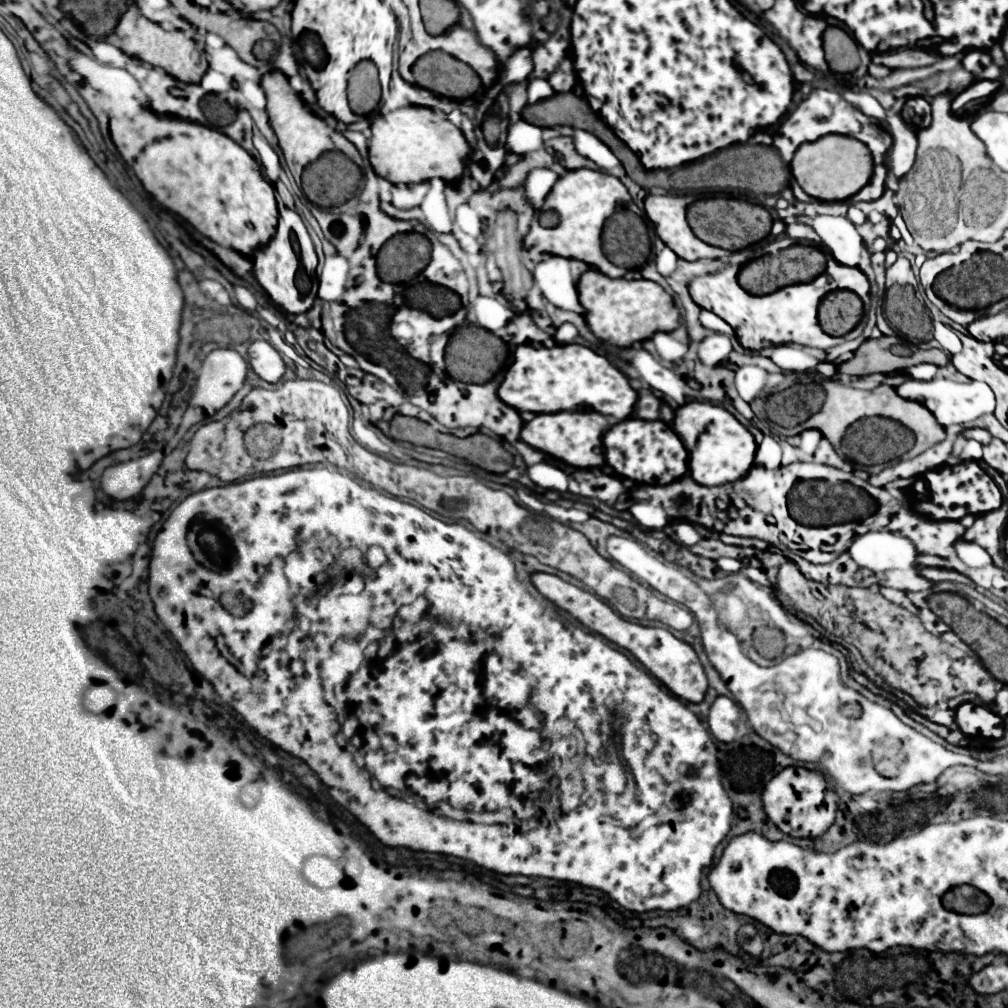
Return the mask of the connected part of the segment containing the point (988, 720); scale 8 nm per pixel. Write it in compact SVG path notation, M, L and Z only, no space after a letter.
M966 702L956 710L956 724L966 736L984 736L984 738L1004 736L1004 720L990 708L972 702Z

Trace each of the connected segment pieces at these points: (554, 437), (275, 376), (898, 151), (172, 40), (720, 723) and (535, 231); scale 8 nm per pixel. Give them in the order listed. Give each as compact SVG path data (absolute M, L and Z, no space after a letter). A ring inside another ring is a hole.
M556 412L536 414L520 430L520 440L528 446L554 456L574 468L600 468L604 464L602 436L610 428L608 420L600 412Z
M256 340L250 344L248 348L248 356L250 356L250 366L252 370L266 382L280 382L282 374L284 374L284 362L280 358L280 354L266 342L266 340Z
M888 114L888 132L892 136L892 172L902 178L914 164L916 136L914 132L894 114Z
M130 4L128 10L122 14L118 26L114 28L114 32L108 36L108 40L118 46L122 52L136 56L156 68L166 70L170 76L182 80L182 82L190 82L190 84L198 84L200 78L204 76L204 72L208 70L208 62L204 58L204 54L198 50L196 42L192 38L188 38L184 32L180 30L164 30L158 24L150 22L148 18L144 18L140 14L140 10L136 8L136 4Z
M718 696L708 714L708 726L718 742L732 742L736 738L736 722L740 718L740 708L734 700Z
M586 168L570 170L556 180L552 192L546 196L542 208L536 212L532 228L524 238L524 248L562 256L562 258L574 258L586 262L588 266L594 266L596 270L600 270L610 278L622 278L624 268L618 268L612 262L608 262L602 250L601 237L606 218L612 216L620 206L628 206L628 204L634 202L626 186L618 178L600 170L586 170ZM542 210L556 210L560 214L560 224L556 228L542 228L538 224L538 214Z

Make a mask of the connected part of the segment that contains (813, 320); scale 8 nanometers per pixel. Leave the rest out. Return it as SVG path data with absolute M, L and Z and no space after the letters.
M828 260L828 268L824 274L820 274L818 278L814 278L808 284L792 284L786 288L780 288L772 294L766 296L752 296L748 292L744 292L740 288L740 284L736 282L736 274L738 274L738 266L728 266L720 272L714 274L706 274L706 276L698 276L688 284L690 296L692 300L704 308L714 312L716 316L720 316L724 322L728 322L736 336L738 342L746 348L746 350L762 350L772 346L780 346L780 344L802 344L802 346L812 346L812 348L832 348L844 342L844 338L834 338L822 332L822 328L818 326L818 302L832 290L852 290L854 294L858 294L864 303L864 307L870 307L870 282L864 272L860 272L858 268L850 268L850 266L842 266L836 260Z

